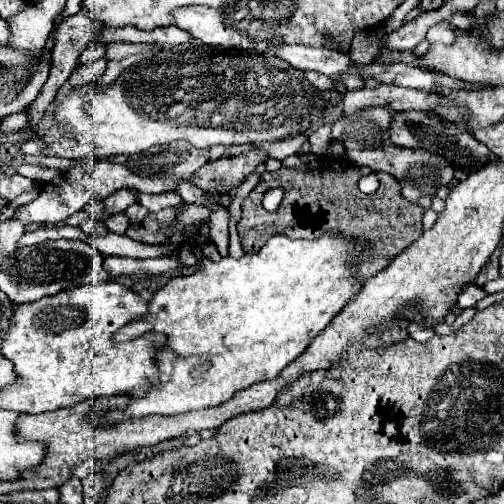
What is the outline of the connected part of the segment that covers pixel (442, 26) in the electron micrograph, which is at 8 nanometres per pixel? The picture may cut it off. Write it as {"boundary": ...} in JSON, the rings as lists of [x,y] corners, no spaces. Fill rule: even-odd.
{"boundary":[[[441,21],[441,23],[433,25],[427,33],[427,41],[429,43],[453,43],[455,35],[451,33],[451,25],[447,21]]]}

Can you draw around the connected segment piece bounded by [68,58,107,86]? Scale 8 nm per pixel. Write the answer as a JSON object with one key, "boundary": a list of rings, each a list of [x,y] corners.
{"boundary":[[[102,58],[95,62],[90,62],[75,69],[68,81],[72,86],[95,83],[106,70],[107,61]]]}

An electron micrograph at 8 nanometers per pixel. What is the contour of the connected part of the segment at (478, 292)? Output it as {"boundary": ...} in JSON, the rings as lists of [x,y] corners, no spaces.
{"boundary":[[[469,283],[469,285],[461,287],[457,301],[459,301],[459,305],[463,305],[463,309],[467,309],[467,307],[473,307],[477,301],[481,301],[485,295],[487,293],[481,287],[477,287],[475,283]]]}

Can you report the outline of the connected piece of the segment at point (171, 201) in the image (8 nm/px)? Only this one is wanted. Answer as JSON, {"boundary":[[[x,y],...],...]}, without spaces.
{"boundary":[[[139,193],[138,202],[143,205],[149,212],[158,212],[160,210],[179,206],[183,203],[183,199],[179,195],[173,193],[147,194]]]}

